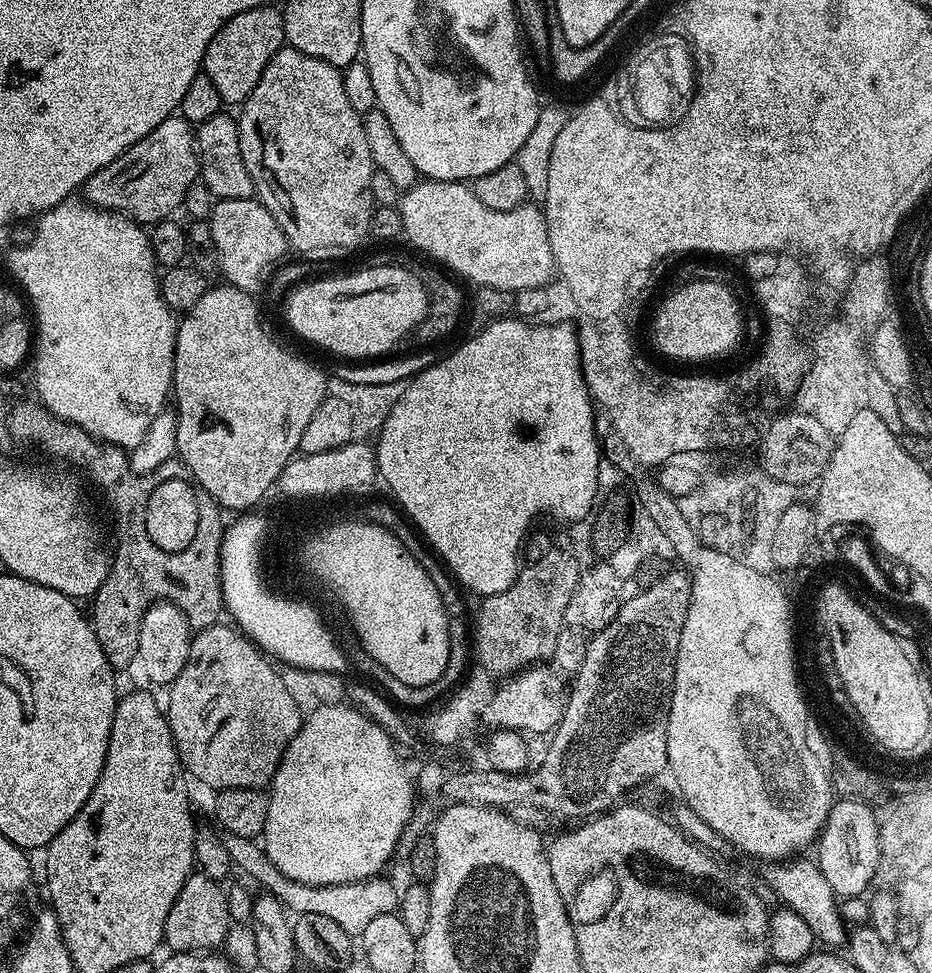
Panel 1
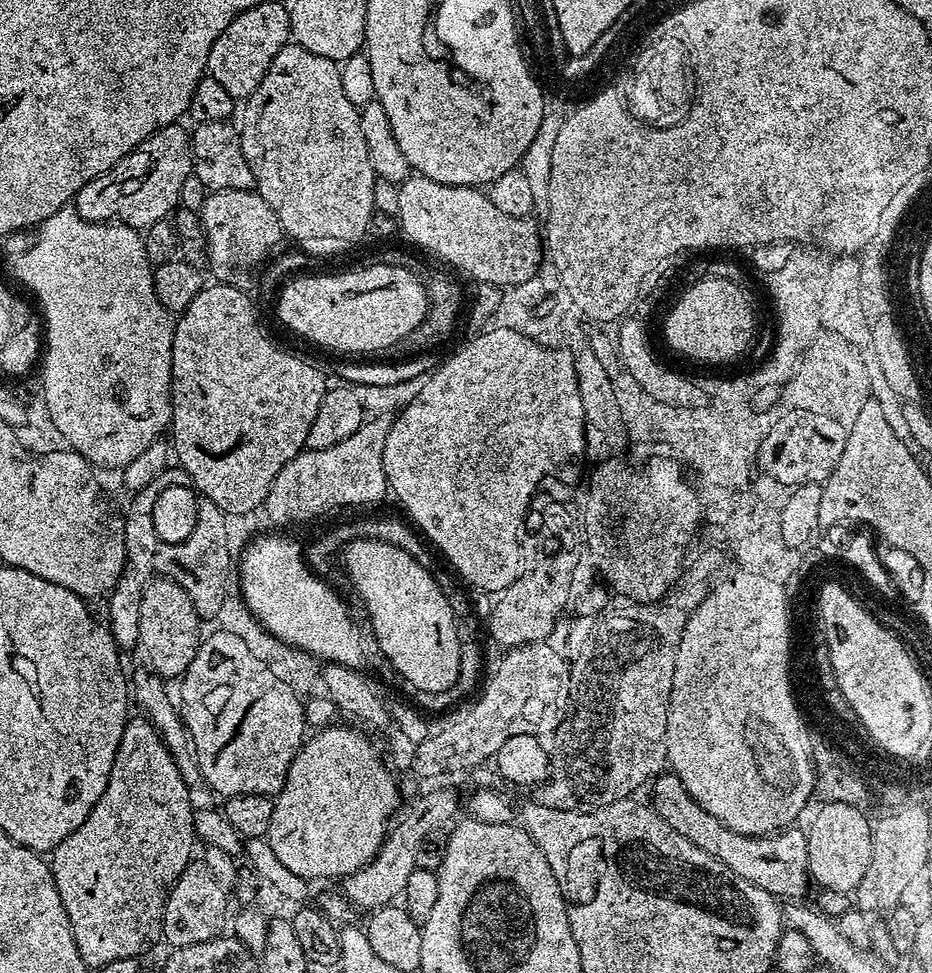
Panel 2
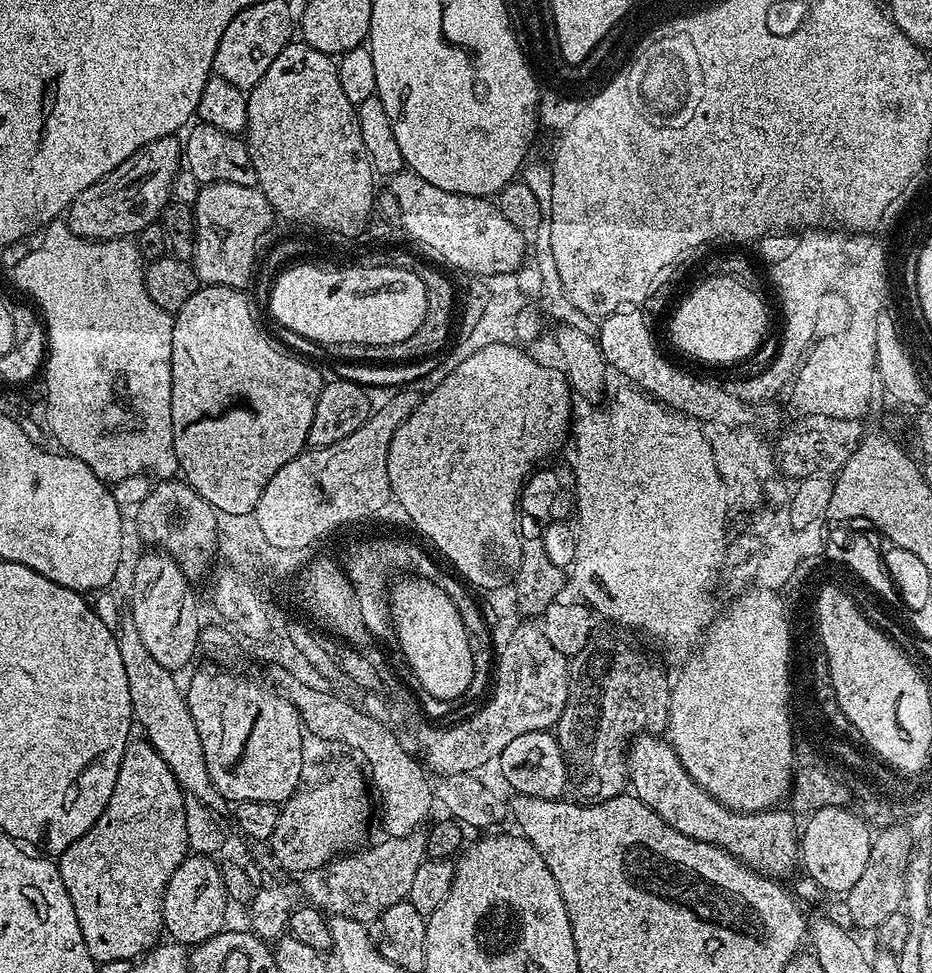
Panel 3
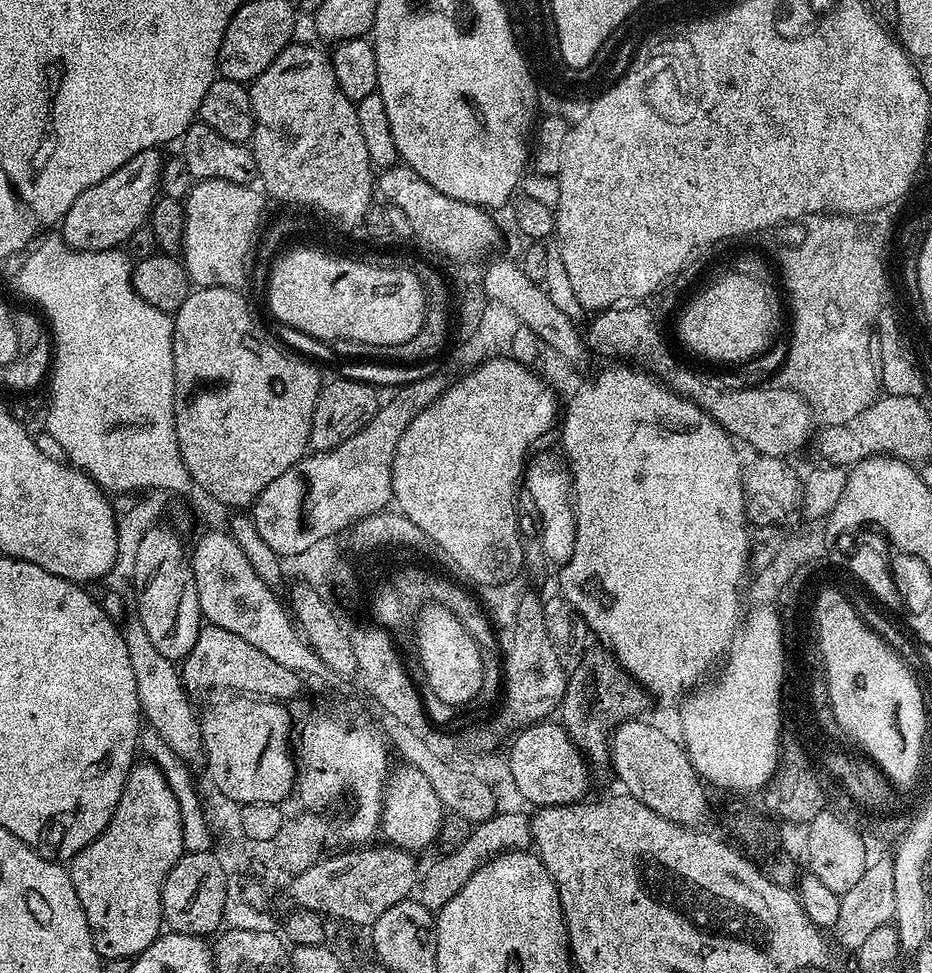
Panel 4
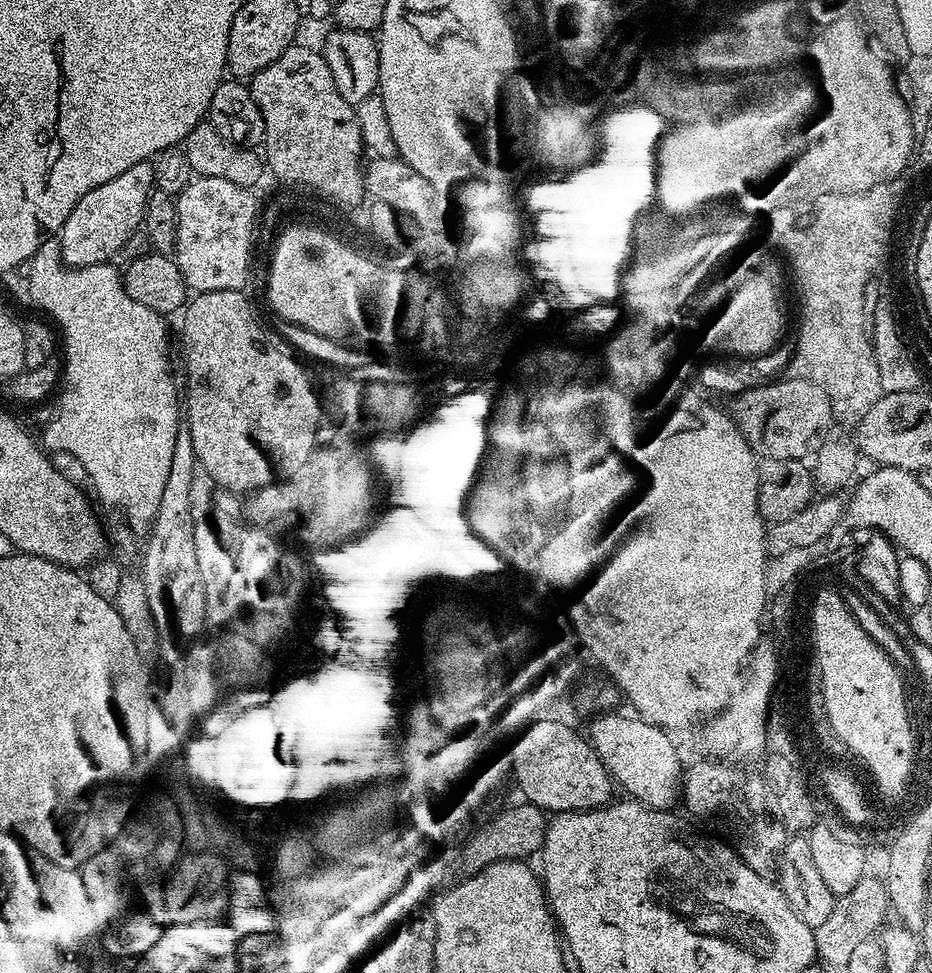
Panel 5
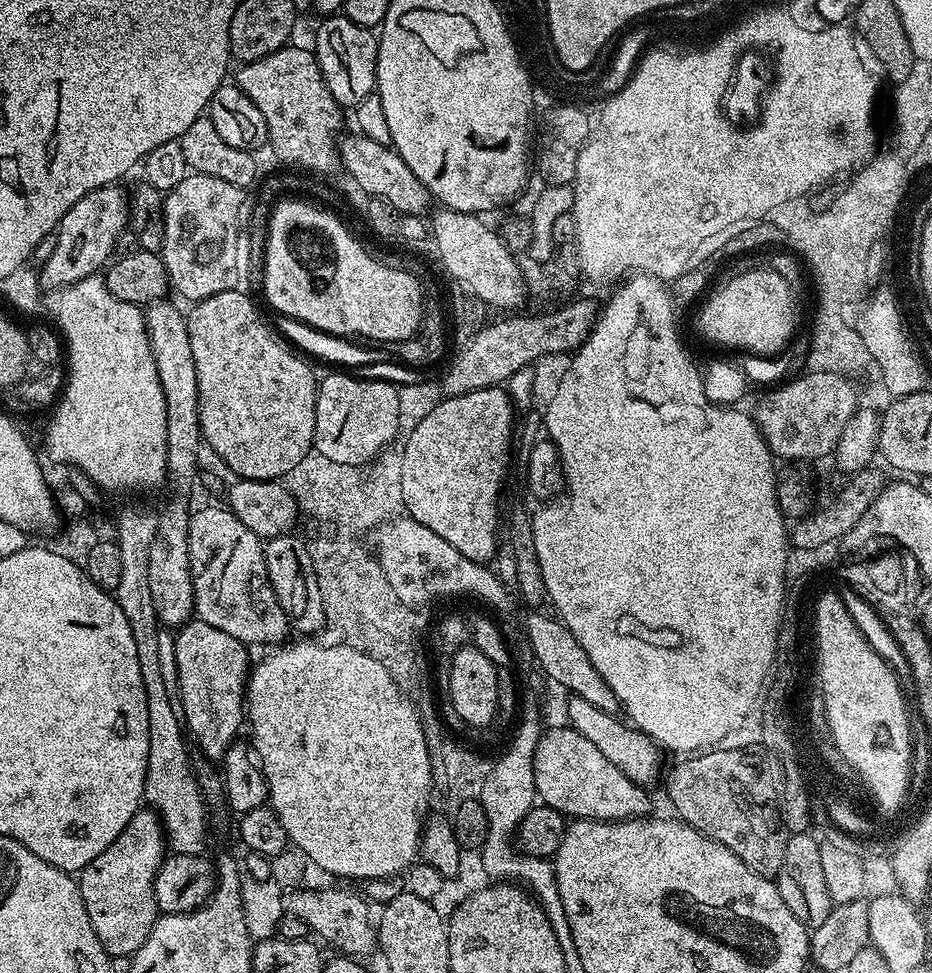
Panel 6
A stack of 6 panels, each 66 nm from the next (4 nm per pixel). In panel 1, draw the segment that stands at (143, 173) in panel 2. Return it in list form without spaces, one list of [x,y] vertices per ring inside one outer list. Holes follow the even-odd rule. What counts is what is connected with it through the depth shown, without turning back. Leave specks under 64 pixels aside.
[[[173,114],[160,123],[146,138],[142,138],[134,146],[130,146],[114,162],[102,166],[84,183],[82,196],[87,203],[96,208],[103,208],[106,212],[118,212],[127,216],[129,220],[136,221],[141,226],[151,226],[158,220],[169,219],[175,208],[179,209],[184,203],[186,190],[190,190],[192,183],[198,179],[200,171],[200,158],[196,154],[196,138],[193,125],[189,124],[183,116]]]

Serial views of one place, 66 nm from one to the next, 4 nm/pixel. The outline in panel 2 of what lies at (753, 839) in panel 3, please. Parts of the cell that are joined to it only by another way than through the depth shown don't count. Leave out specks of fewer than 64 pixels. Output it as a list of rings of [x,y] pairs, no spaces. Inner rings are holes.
[[[661,774],[654,781],[656,793],[650,799],[650,806],[660,815],[662,822],[674,826],[682,838],[690,838],[698,850],[706,850],[718,858],[734,874],[746,878],[754,886],[766,890],[771,896],[796,902],[808,892],[808,838],[803,827],[789,826],[771,836],[747,836],[730,830],[714,814],[702,810],[698,802],[682,786],[675,774]],[[785,896],[785,897],[784,897]]]

